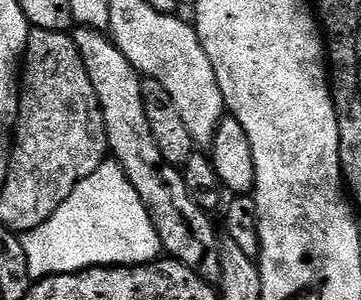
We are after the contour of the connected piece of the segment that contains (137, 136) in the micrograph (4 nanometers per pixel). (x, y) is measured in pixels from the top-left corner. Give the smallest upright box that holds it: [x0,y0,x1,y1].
[72,26,222,283]

